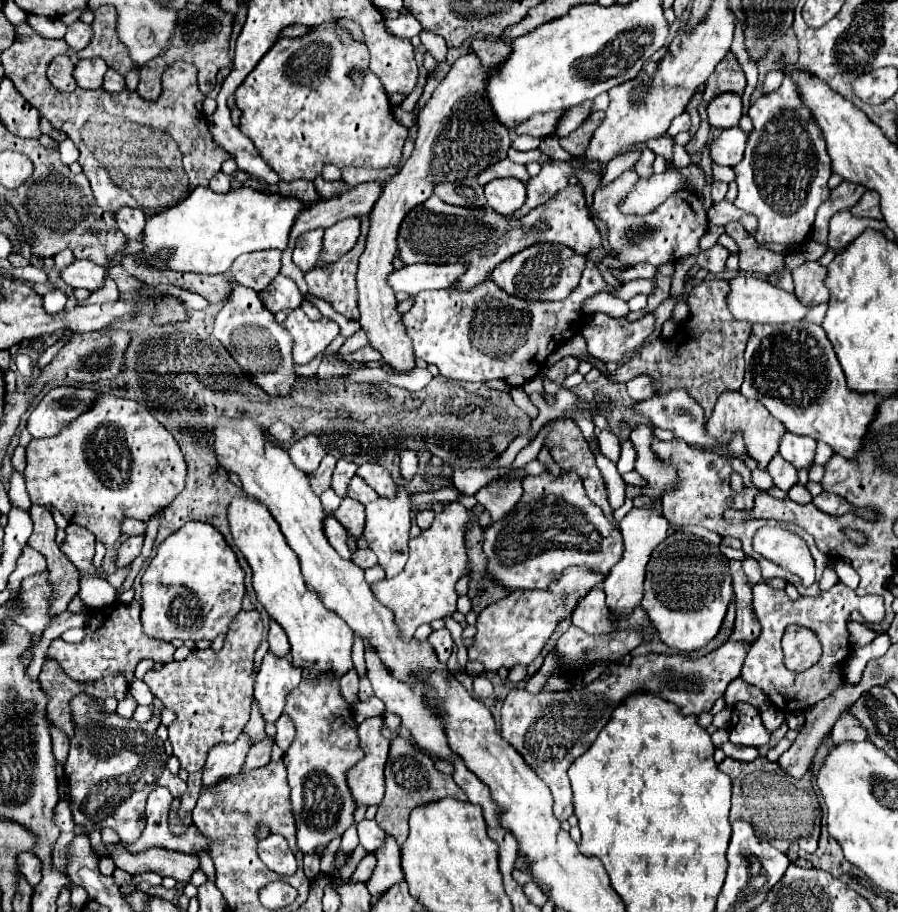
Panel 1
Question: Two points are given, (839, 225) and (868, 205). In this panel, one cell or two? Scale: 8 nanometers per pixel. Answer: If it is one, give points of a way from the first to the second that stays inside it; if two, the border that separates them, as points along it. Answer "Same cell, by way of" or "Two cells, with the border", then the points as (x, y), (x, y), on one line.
Two cells, with the border (850, 210), (850, 213), (852, 213), (852, 215), (855, 215), (856, 217), (870, 218), (871, 220), (883, 220)

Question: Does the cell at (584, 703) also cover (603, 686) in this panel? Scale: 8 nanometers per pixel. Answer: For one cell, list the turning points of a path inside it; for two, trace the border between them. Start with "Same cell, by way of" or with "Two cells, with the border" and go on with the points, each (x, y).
Same cell, by way of (589, 690)

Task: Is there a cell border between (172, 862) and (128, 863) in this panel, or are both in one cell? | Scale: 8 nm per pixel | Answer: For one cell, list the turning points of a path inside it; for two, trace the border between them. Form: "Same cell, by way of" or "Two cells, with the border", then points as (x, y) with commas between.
Same cell, by way of (150, 860)

